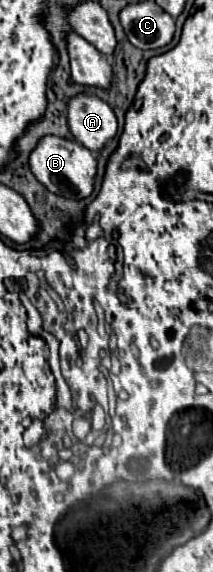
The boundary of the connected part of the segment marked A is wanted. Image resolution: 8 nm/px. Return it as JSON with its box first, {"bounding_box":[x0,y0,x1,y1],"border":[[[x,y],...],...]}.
{"bounding_box":[68,94,118,152],"border":[[[78,94],[70,100],[68,126],[72,136],[92,152],[100,152],[118,132],[114,110],[90,94]]]}

